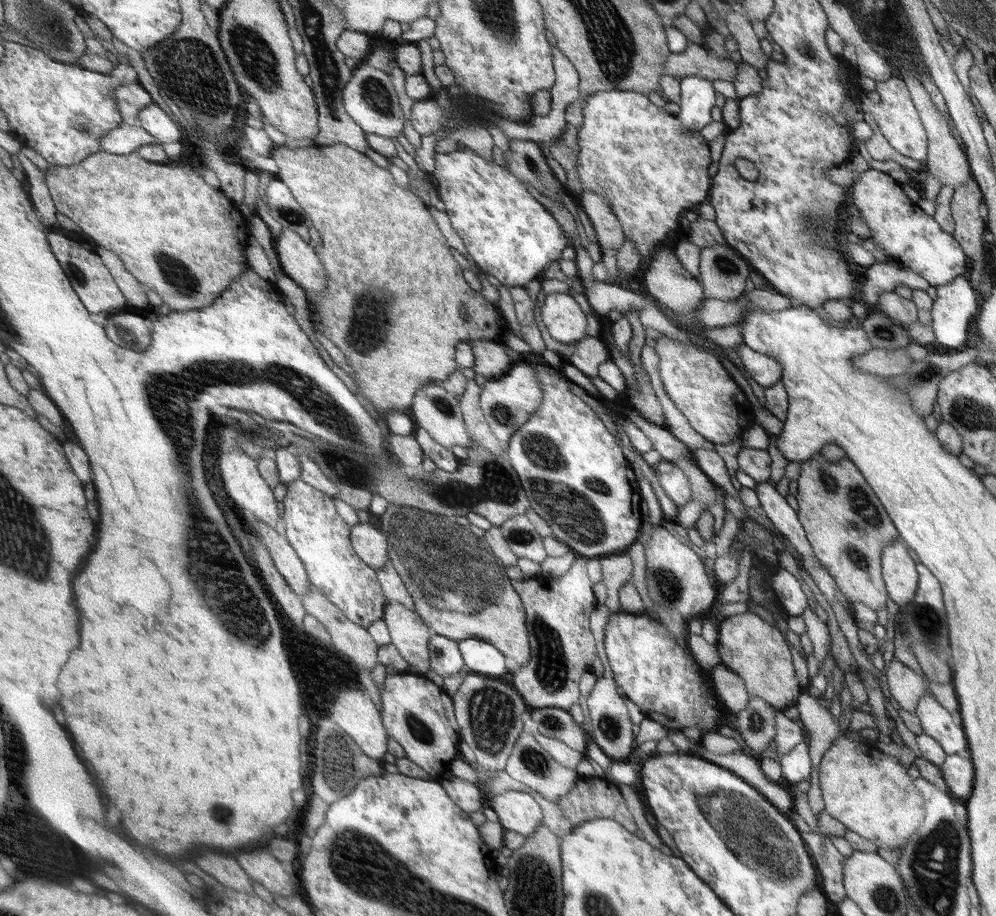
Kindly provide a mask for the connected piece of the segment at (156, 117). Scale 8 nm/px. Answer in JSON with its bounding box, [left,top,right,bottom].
[139,103,187,144]

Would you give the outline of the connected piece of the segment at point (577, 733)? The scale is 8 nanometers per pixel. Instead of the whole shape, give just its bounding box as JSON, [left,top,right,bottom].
[530,707,590,757]

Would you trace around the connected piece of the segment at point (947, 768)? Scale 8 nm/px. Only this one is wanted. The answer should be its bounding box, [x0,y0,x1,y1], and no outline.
[939,755,974,801]

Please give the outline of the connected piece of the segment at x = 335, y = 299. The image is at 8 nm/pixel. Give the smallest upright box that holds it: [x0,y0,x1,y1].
[272,144,503,416]

